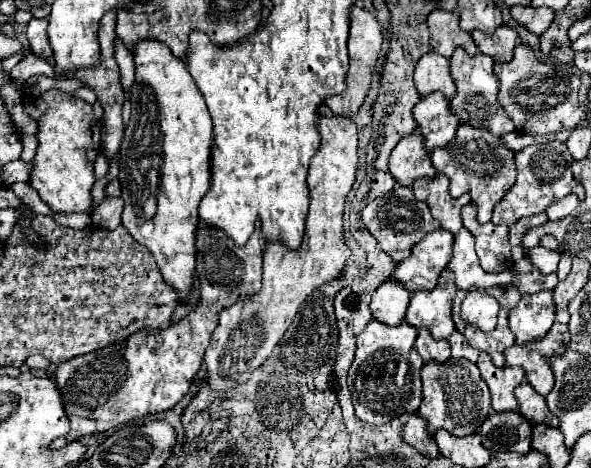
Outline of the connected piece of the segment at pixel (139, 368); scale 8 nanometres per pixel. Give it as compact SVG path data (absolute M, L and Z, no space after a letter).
M199 221L197 275L201 281L201 301L195 311L181 323L169 325L165 330L143 329L141 333L131 335L125 343L119 343L119 347L105 347L61 363L55 369L53 379L63 395L71 431L51 447L59 449L89 433L103 433L175 407L189 391L191 381L203 363L203 353L219 323L219 313L239 299L251 299L261 289L261 263L263 241L259 227L245 247L235 247L223 231L213 231Z

